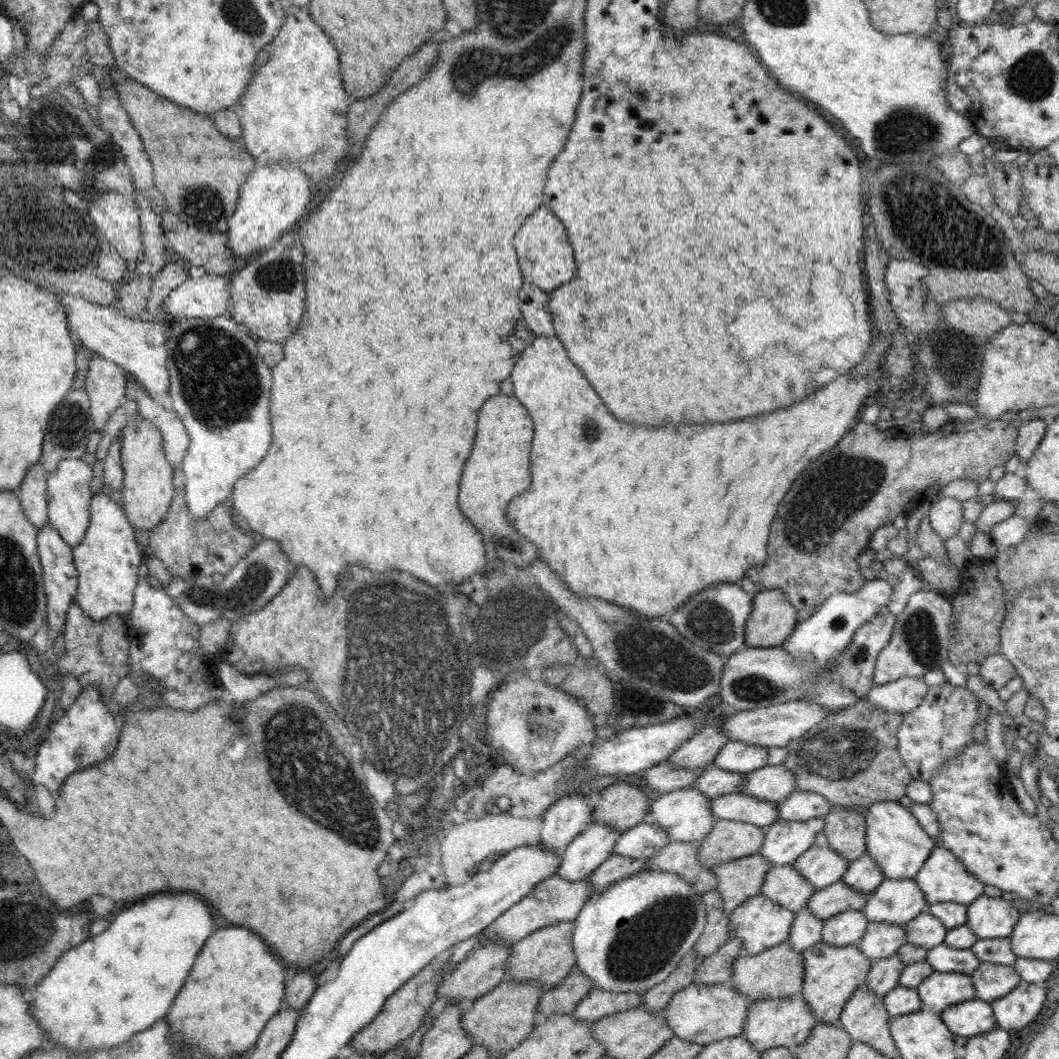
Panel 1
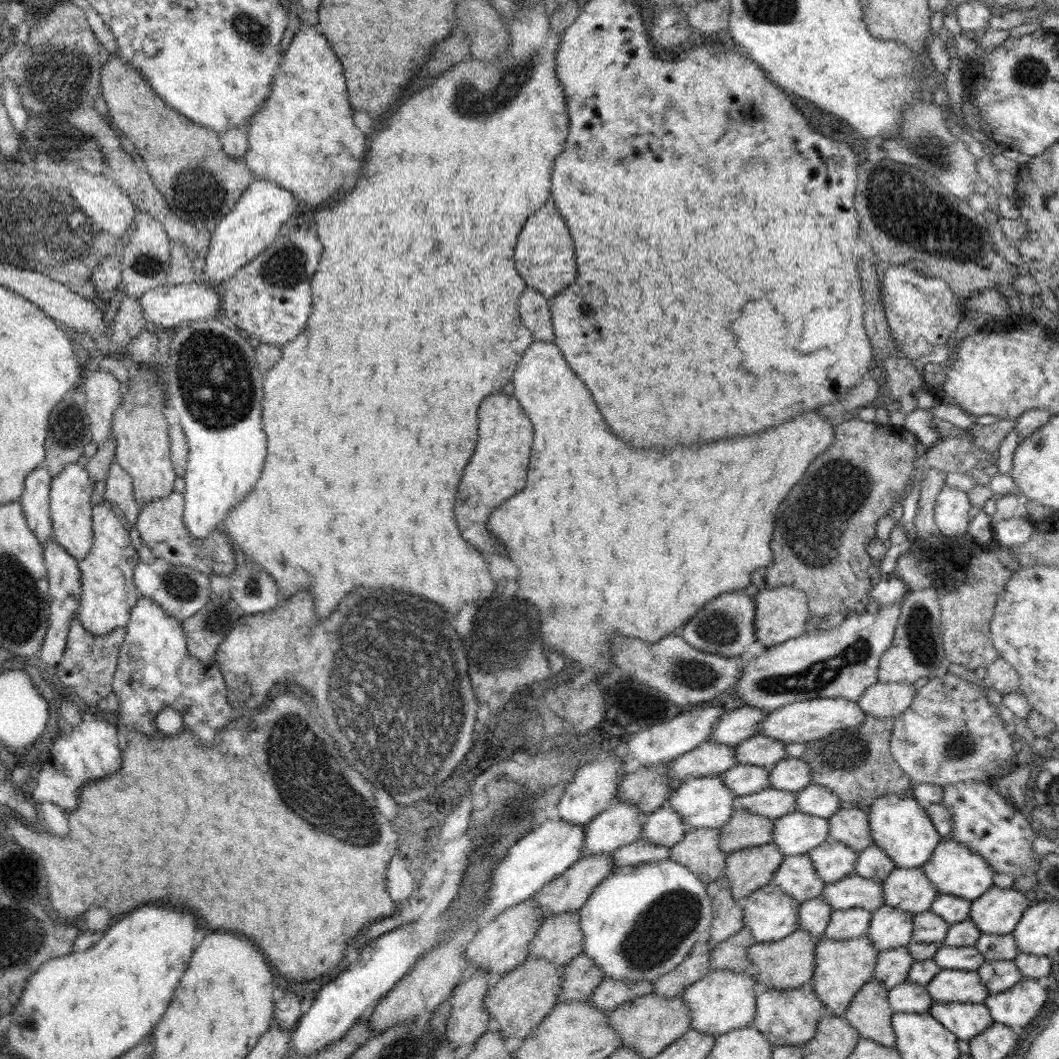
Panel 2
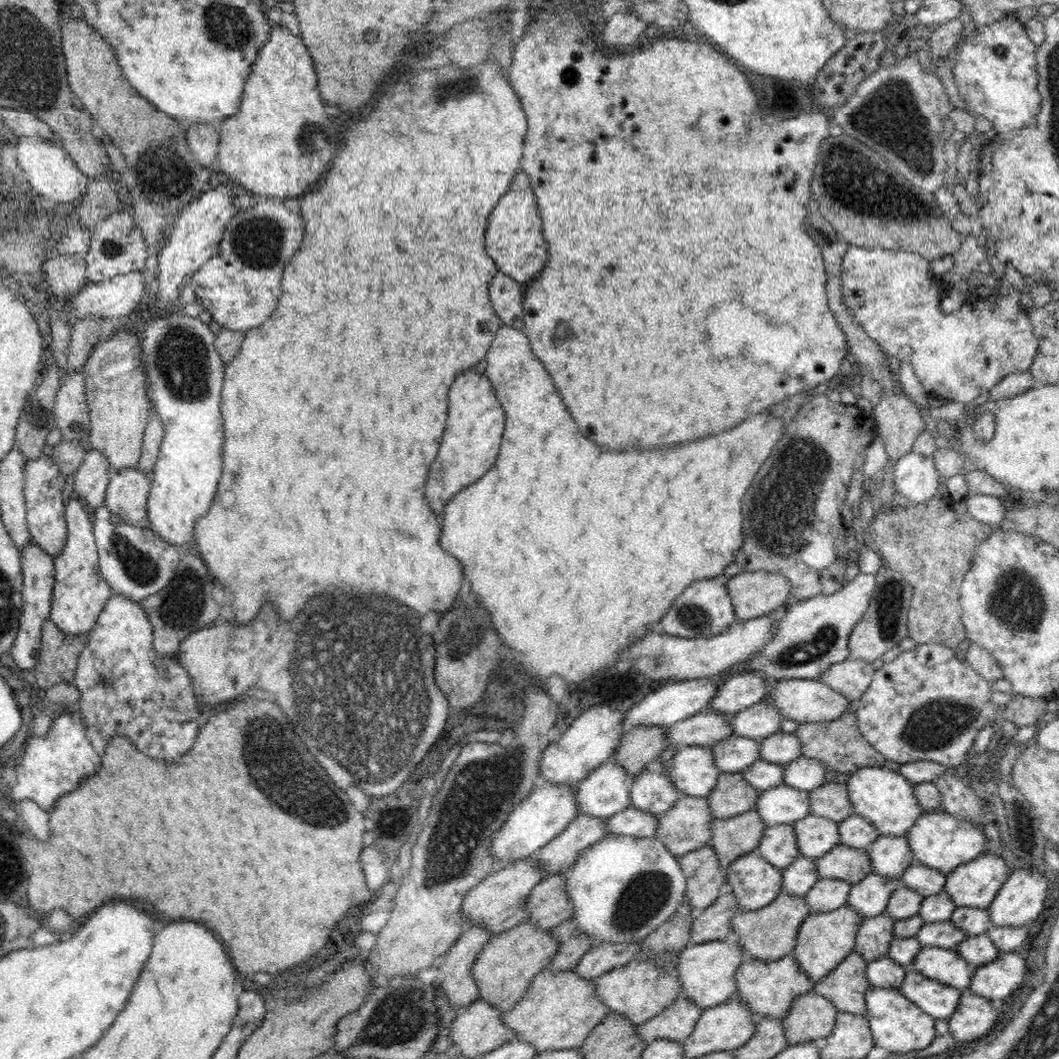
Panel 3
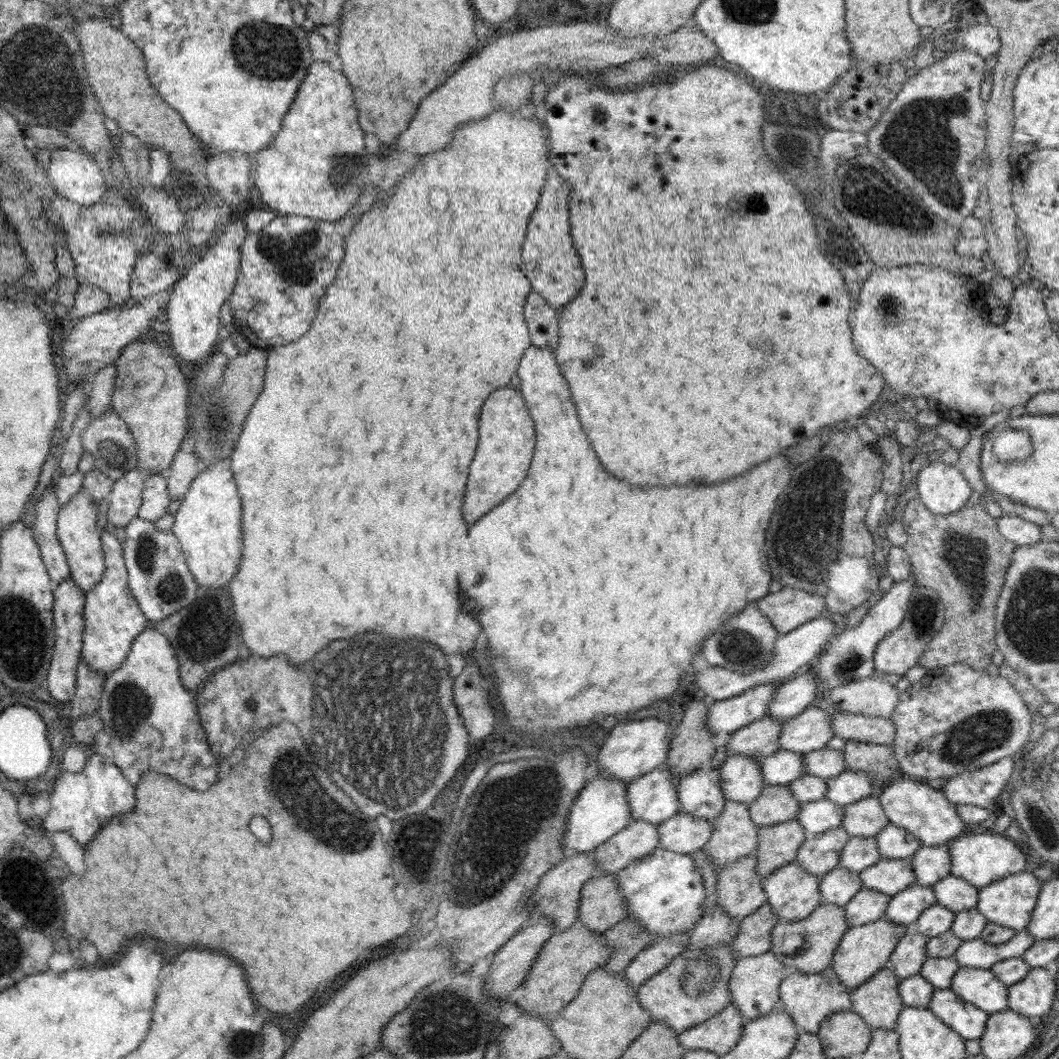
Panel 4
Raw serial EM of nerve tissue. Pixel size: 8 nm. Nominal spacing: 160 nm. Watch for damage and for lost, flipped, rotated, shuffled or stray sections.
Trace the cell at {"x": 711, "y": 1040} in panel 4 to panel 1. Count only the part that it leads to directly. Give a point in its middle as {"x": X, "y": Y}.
{"x": 674, "y": 1058}

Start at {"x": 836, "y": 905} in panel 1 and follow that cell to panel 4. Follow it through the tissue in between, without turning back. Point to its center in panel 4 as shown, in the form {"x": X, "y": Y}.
{"x": 888, "y": 876}

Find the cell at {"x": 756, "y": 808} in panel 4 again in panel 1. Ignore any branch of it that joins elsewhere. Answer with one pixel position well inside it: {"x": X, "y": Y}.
{"x": 729, "y": 841}

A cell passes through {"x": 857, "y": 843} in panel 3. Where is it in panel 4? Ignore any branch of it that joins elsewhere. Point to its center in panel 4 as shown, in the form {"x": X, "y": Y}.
{"x": 894, "y": 843}

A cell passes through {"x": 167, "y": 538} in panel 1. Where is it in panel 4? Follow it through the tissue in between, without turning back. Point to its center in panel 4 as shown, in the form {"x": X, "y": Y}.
{"x": 156, "y": 499}

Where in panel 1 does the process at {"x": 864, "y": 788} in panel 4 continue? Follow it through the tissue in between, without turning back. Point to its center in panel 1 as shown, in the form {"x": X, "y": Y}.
{"x": 801, "y": 806}

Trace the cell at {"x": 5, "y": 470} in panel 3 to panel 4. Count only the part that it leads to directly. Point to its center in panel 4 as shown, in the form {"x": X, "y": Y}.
{"x": 47, "y": 510}

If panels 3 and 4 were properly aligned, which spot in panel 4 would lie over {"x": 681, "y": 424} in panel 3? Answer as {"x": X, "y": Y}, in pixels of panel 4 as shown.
{"x": 712, "y": 444}

